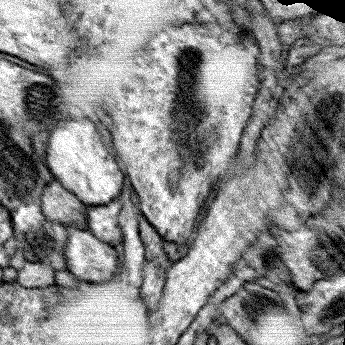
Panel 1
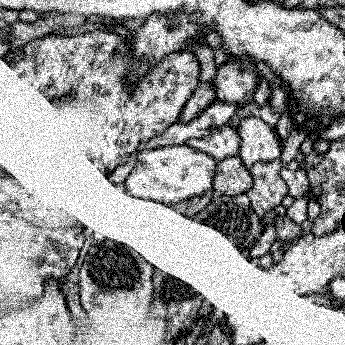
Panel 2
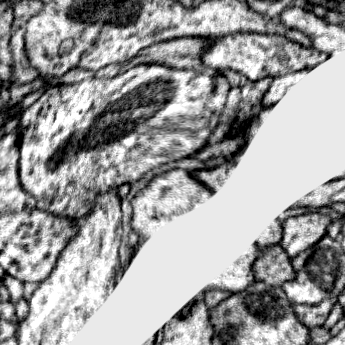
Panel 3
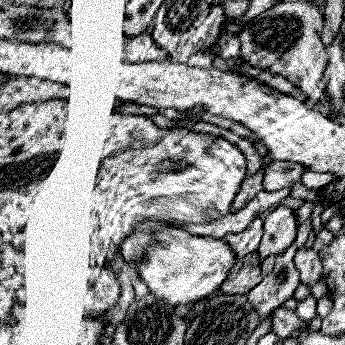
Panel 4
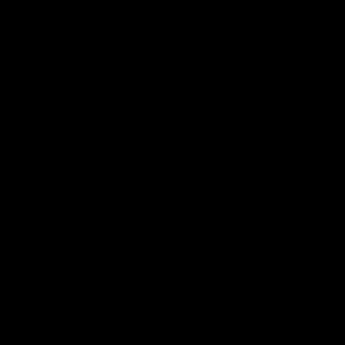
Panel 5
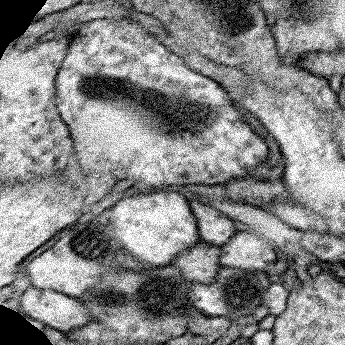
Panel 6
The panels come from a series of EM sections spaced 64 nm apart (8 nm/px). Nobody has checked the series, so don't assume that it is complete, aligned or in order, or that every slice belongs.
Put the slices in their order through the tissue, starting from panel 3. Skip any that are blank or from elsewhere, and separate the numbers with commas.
3, 6, 1, 4, 2

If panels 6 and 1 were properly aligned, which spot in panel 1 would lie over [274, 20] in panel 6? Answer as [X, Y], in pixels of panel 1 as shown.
[316, 226]

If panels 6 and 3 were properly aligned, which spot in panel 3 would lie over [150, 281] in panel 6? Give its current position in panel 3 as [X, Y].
[250, 298]

